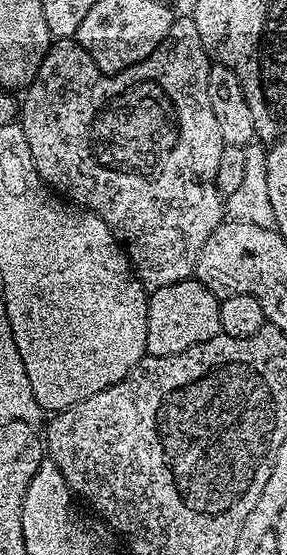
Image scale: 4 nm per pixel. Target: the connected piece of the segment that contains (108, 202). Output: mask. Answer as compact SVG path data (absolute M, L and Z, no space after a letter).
M177 17L173 20L173 28L167 38L159 44L143 61L139 61L126 71L106 73L91 61L91 57L73 39L59 39L50 42L45 60L37 70L36 80L29 84L24 92L25 103L19 107L19 125L27 137L27 145L31 149L31 157L35 161L35 169L41 174L42 180L50 188L56 189L66 200L87 211L93 211L113 231L113 236L121 244L136 278L146 288L156 289L175 285L179 281L190 278L198 253L212 231L223 222L223 207L217 203L193 203L205 191L205 186L216 184L220 163L226 158L227 145L223 141L223 133L219 133L219 124L215 121L215 113L211 109L211 97L207 97L207 77L211 66L211 56L205 50L199 37L199 29L191 17Z

